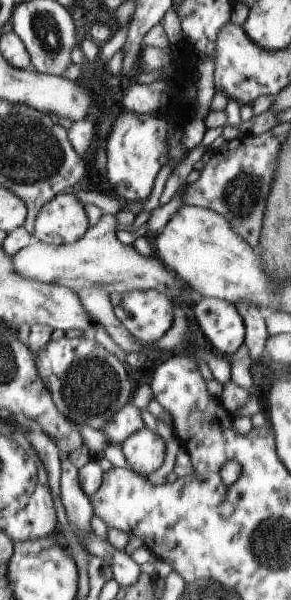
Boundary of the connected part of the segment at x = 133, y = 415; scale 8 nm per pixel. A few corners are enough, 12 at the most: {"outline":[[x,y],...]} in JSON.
{"outline":[[126,404],[101,428],[112,445],[142,430],[141,410]]}

